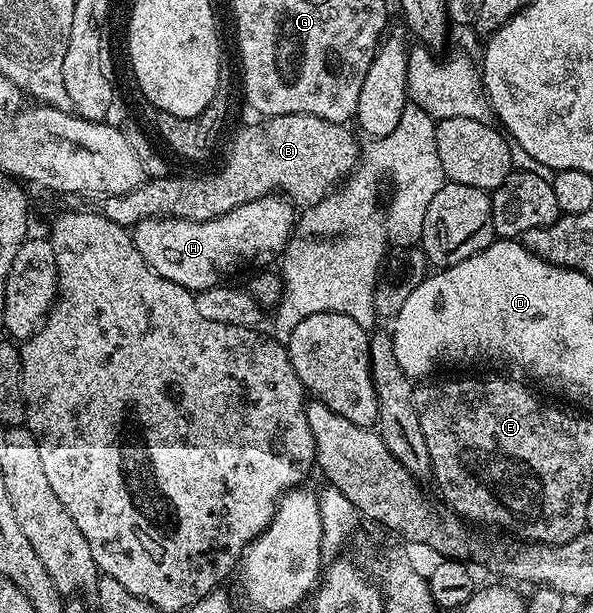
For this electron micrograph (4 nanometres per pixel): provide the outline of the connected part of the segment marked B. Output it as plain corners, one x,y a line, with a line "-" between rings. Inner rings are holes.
272,114
259,120
256,126
247,126
236,132
235,139
231,142
231,151
227,154
227,163
216,174
207,174
204,178
168,176
144,180
129,192
104,197
101,213
109,220
128,228
135,227
146,218
184,218
200,222
213,220
217,216
233,212
233,208
276,192
282,192
300,207
309,207
314,202
323,201
360,165
359,142
347,129
344,123
321,120
321,116
312,114

